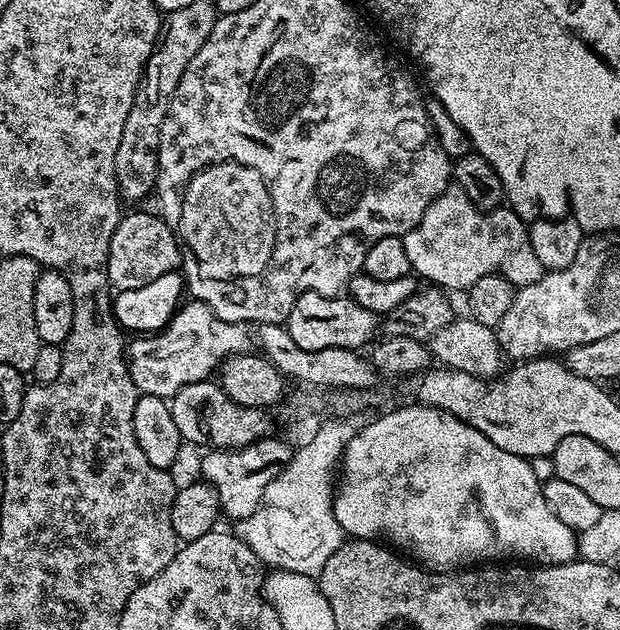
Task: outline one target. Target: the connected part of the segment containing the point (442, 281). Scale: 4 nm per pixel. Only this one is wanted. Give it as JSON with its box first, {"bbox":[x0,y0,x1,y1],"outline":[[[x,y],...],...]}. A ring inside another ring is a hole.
{"bbox":[404,187,546,291],"outline":[[[449,187],[430,207],[426,207],[426,215],[414,226],[409,233],[404,234],[406,255],[412,264],[412,273],[417,278],[425,277],[428,283],[439,286],[444,291],[460,289],[466,291],[478,283],[486,275],[498,275],[506,279],[514,287],[538,283],[546,270],[538,263],[538,255],[534,255],[534,247],[528,242],[528,225],[510,207],[501,207],[491,213],[481,213],[466,199],[461,189]]]}

